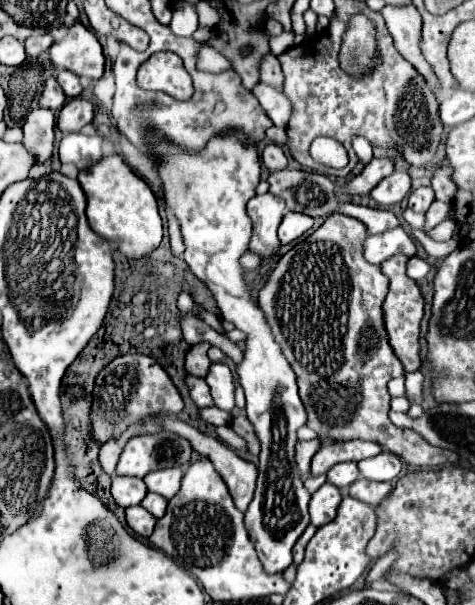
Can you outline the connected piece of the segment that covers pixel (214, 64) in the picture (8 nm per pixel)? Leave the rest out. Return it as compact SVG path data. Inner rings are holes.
M203 46L201 54L199 54L199 68L209 70L209 72L221 72L221 70L231 68L231 64L217 50L213 50L209 46Z

